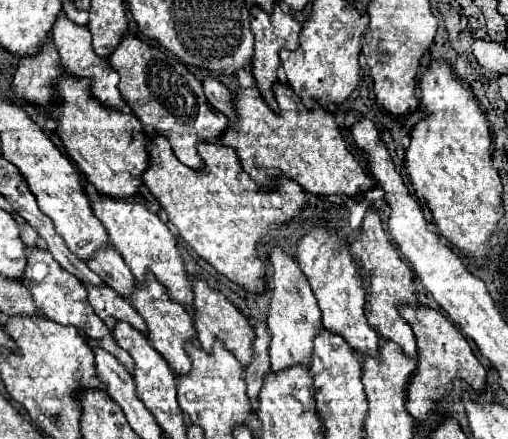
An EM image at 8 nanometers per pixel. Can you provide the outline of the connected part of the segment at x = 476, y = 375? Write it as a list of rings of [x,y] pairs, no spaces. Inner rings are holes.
[[[402,305],[400,315],[406,319],[406,323],[410,323],[416,343],[418,343],[418,369],[412,375],[410,391],[408,391],[410,399],[406,403],[406,409],[414,417],[414,421],[424,423],[430,417],[430,413],[440,411],[438,401],[448,397],[448,393],[452,391],[452,383],[456,379],[466,381],[476,393],[484,393],[486,369],[480,365],[480,361],[472,353],[466,337],[458,331],[458,327],[454,323],[450,323],[450,319],[446,319],[436,309],[420,307],[420,305],[416,305],[416,307]]]

